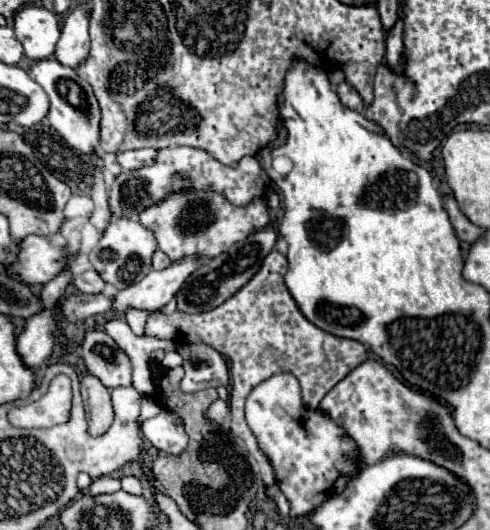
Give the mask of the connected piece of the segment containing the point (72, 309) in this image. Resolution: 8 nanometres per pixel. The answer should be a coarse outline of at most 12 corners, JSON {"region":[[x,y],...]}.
{"region":[[75,294],[59,304],[65,320],[113,312],[103,294]]}

